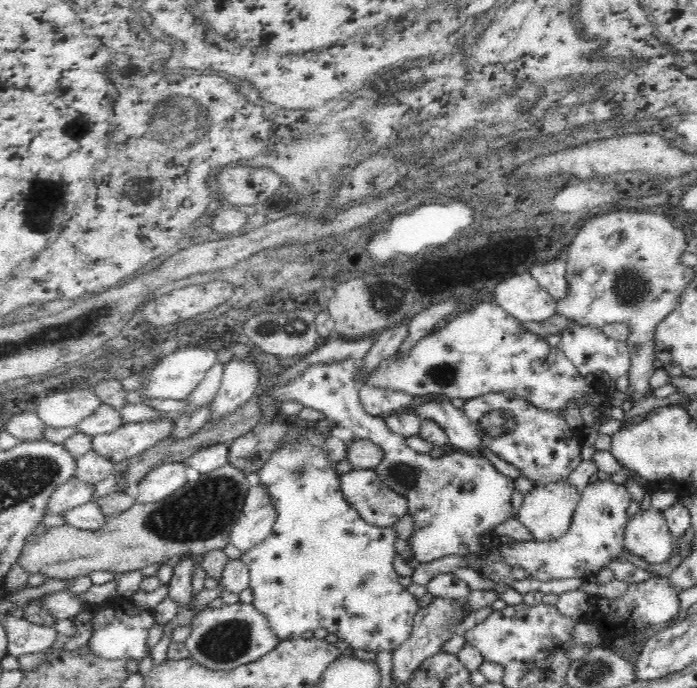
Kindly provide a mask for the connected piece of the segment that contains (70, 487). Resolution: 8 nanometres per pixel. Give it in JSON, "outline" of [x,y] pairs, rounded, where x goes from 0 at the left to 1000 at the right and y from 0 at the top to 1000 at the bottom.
{"outline":[[[103,693],[98,701],[83,706],[72,727],[69,727],[69,735],[66,735],[66,750],[72,747],[90,747],[96,741],[115,735],[122,730],[133,727],[135,705],[126,702],[118,702],[109,693]]]}

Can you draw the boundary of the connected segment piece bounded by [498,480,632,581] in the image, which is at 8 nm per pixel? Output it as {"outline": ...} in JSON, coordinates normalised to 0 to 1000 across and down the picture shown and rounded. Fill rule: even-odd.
{"outline":[[[879,699],[846,702],[832,718],[818,767],[809,779],[786,788],[740,786],[736,791],[717,791],[714,801],[723,815],[737,824],[758,830],[759,840],[792,843],[795,840],[836,840],[857,836],[875,815],[892,814],[888,808],[897,802],[895,773],[898,773],[898,747],[907,719],[895,708]]]}

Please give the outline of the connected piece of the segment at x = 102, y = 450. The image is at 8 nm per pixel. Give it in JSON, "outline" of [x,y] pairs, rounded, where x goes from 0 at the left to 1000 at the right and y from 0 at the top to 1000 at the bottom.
{"outline":[[[221,609],[178,615],[164,628],[142,631],[132,635],[132,656],[161,667],[164,673],[188,667],[211,656],[225,642],[244,635],[251,610]]]}

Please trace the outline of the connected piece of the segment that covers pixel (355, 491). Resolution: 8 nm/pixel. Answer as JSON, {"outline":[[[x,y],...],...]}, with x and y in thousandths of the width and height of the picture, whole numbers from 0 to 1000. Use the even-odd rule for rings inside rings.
{"outline":[[[505,682],[499,688],[489,689],[488,712],[494,727],[514,743],[514,747],[528,762],[542,766],[560,766],[584,747],[585,728],[542,695],[537,682]]]}

